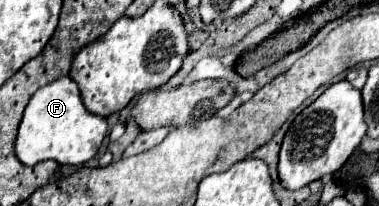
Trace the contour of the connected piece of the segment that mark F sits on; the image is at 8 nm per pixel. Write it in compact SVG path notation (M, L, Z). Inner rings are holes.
M62 76L52 84L42 86L30 98L16 138L16 156L22 164L34 166L42 160L56 160L58 164L84 166L96 156L104 136L108 132L106 120L86 110L80 90L70 76Z

